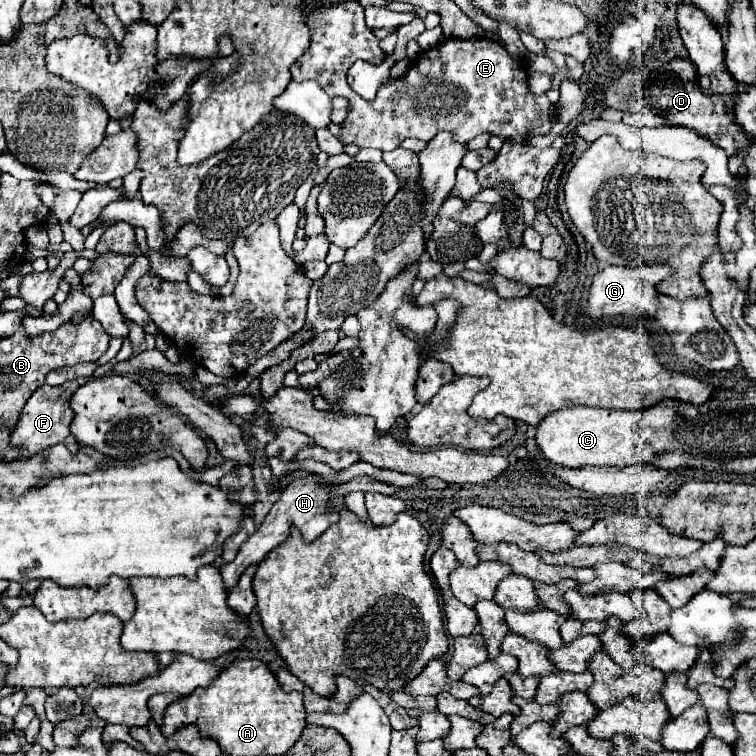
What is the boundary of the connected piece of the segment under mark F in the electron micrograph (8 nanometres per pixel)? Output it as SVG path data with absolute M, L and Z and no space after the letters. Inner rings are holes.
M66 382L62 386L40 386L30 400L24 404L18 426L12 430L12 446L22 446L26 448L30 454L42 452L44 448L52 446L52 444L64 444L70 452L76 452L80 448L80 444L76 442L76 438L70 434L68 426L72 422L72 410L70 410L70 396L74 396L74 392L80 386L76 382Z

